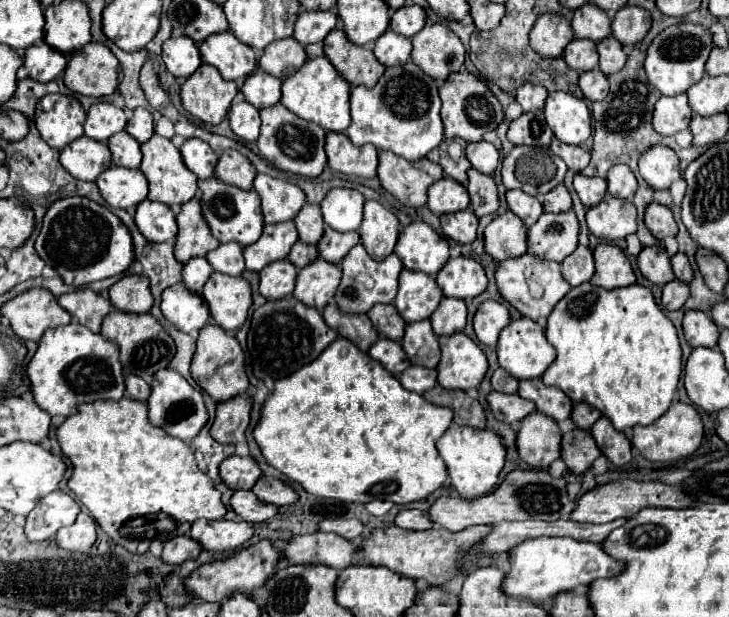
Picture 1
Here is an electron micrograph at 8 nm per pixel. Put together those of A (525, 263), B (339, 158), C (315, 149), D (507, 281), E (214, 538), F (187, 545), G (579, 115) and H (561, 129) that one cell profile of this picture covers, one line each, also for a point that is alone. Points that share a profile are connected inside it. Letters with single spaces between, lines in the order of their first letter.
A D
B
C
E
F
G H

